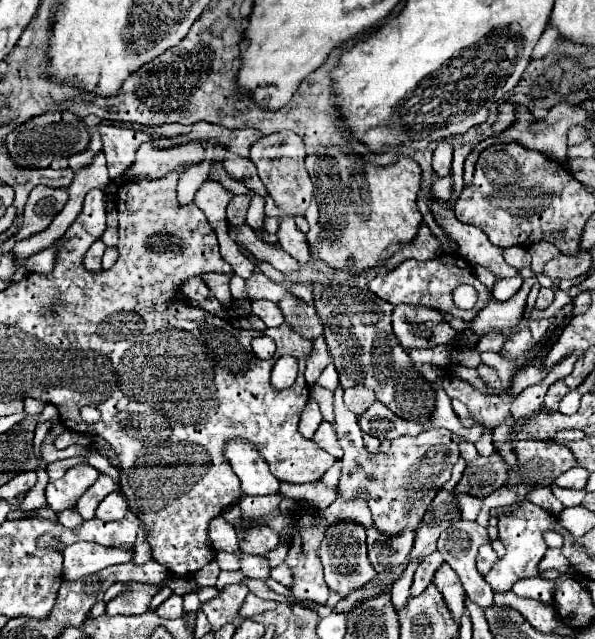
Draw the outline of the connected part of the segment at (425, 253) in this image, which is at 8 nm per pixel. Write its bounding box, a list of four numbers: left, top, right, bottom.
[385,224,441,270]

